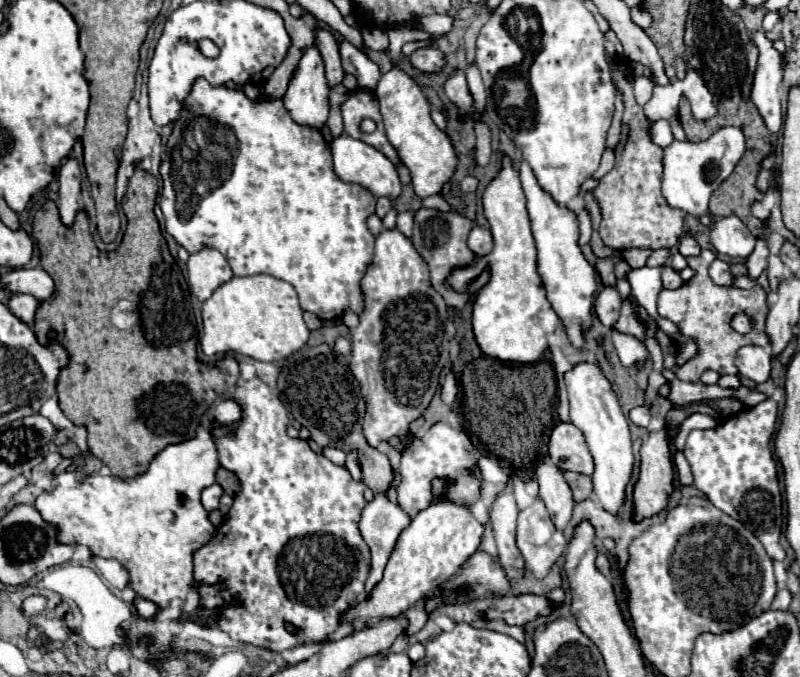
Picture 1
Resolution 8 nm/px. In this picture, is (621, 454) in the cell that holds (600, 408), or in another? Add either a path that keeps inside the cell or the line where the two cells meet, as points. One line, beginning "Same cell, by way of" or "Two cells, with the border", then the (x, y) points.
Same cell, by way of (609, 432)

